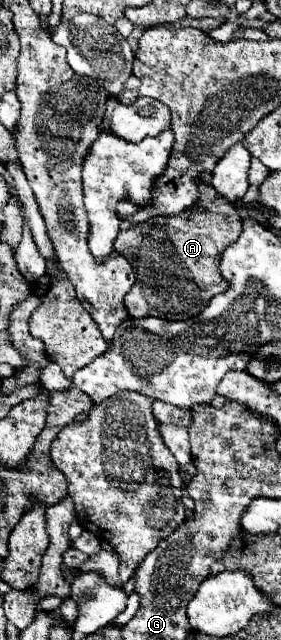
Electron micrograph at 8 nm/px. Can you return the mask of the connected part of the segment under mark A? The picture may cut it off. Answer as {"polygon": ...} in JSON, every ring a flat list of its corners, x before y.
{"polygon":[[202,183,202,199,198,201,198,205,184,211,184,215,180,217,176,215,170,219,150,219,146,223,120,231,114,241,114,249,130,261,136,275,134,287,128,291,124,299,128,313,134,319,154,315,162,319,180,319,180,321,182,319,188,321,190,317,202,313,202,309,210,303,212,297,228,289,228,281,222,277,218,265,220,265,222,251,230,243,234,243,238,235,240,235,240,215,236,207,226,199,218,199,216,191,206,183]]}

